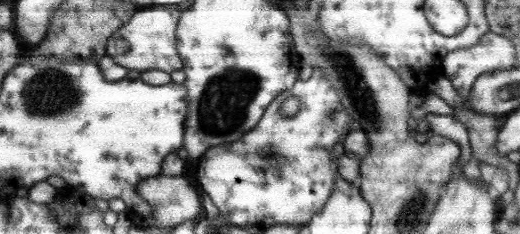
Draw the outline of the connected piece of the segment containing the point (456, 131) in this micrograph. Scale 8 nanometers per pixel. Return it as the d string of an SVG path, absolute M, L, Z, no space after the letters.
M427 113L423 119L429 124L430 135L448 137L461 147L458 164L465 166L470 161L470 157L473 156L466 125L460 123L460 120L453 115Z

